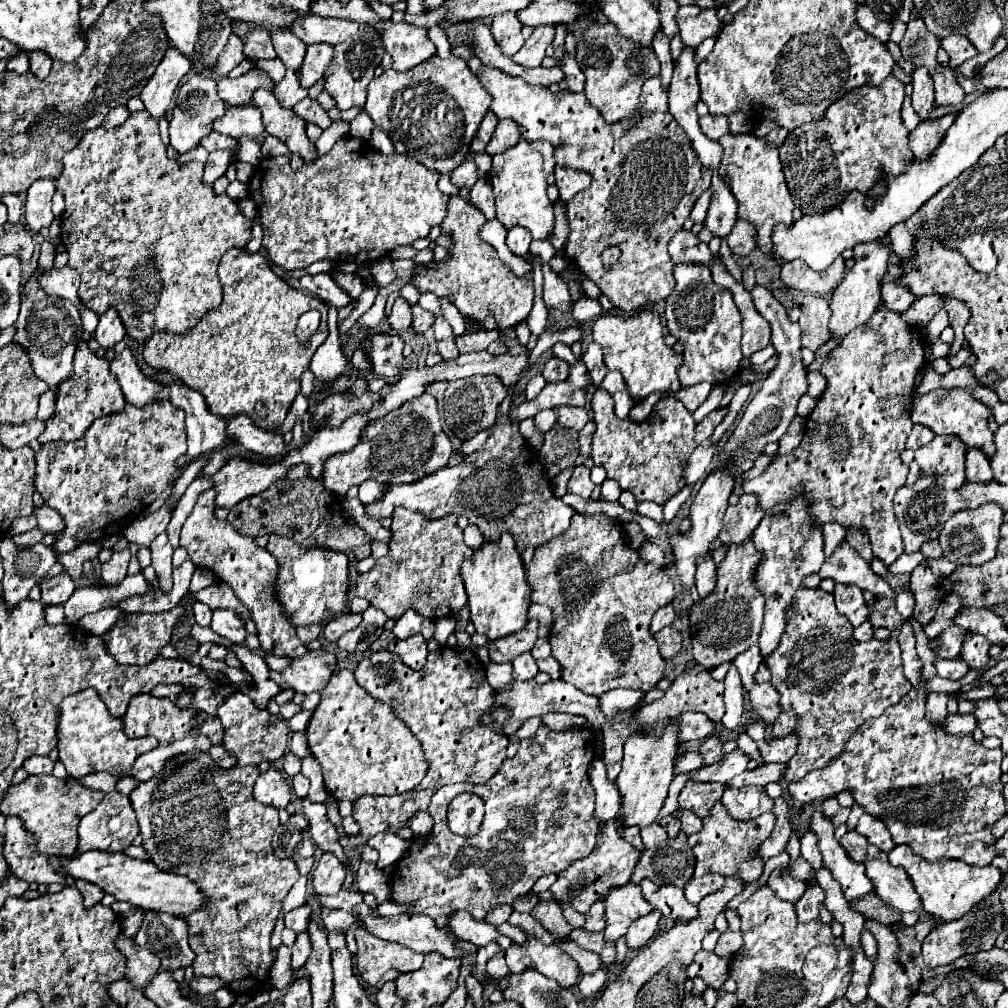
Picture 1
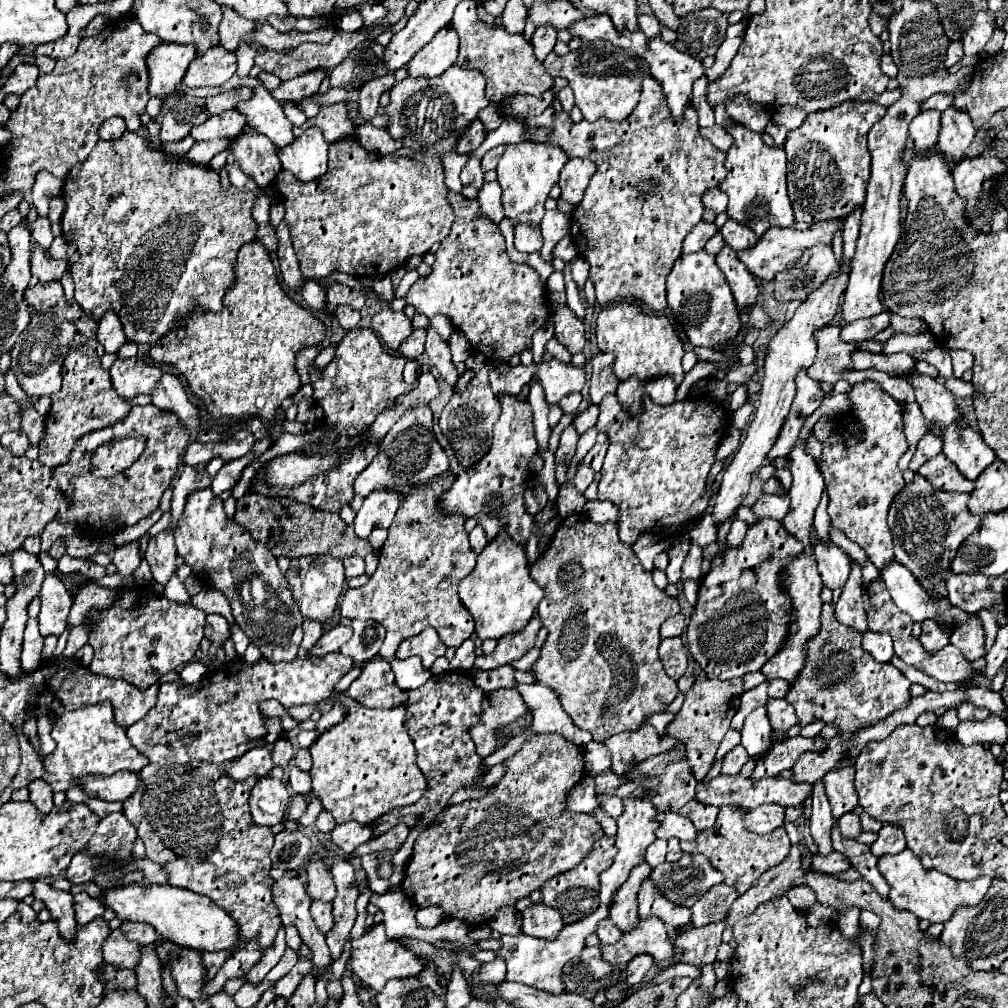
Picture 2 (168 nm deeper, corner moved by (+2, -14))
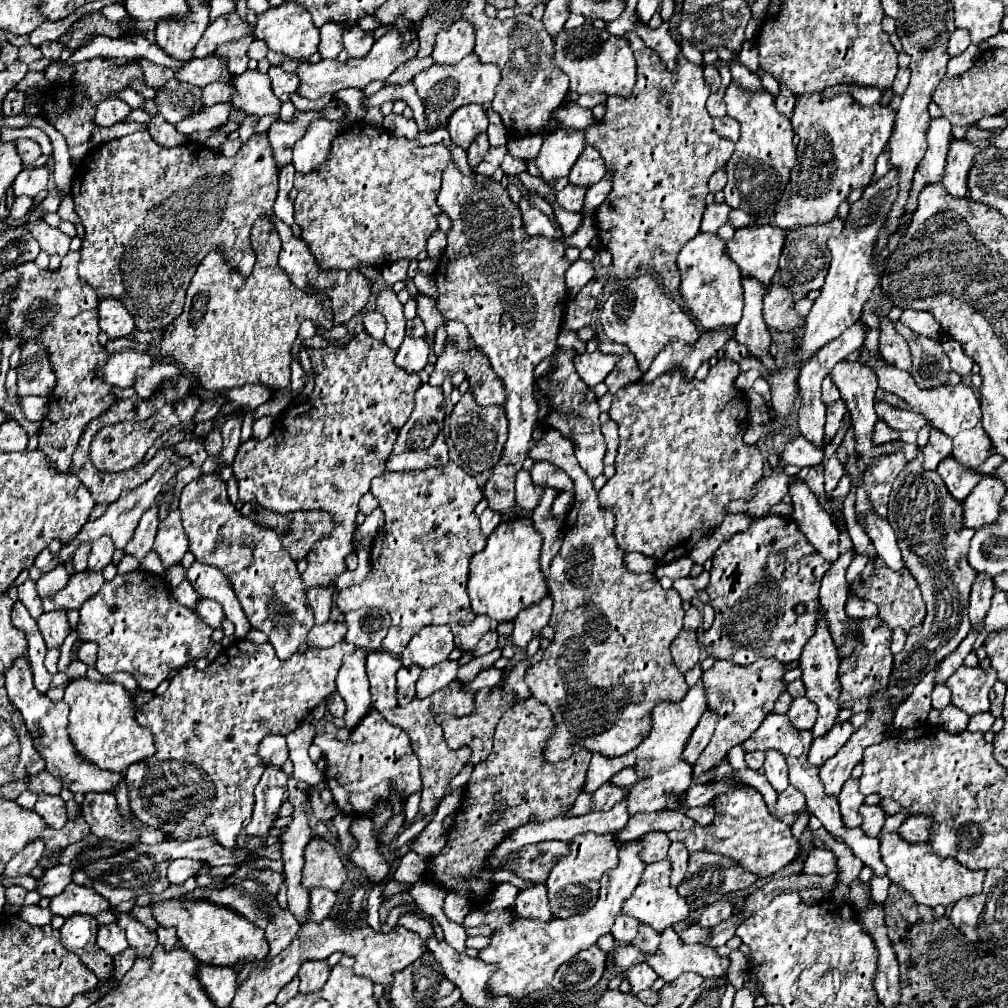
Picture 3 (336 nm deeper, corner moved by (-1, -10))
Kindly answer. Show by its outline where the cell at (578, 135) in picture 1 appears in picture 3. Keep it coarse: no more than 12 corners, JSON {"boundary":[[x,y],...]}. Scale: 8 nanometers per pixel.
{"boundary":[[638,36],[632,98],[582,130],[612,188],[594,210],[614,280],[680,284],[716,136],[700,66]]}

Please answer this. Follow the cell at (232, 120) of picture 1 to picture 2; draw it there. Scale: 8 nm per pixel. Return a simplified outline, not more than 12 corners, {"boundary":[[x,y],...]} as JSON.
{"boundary":[[237,110],[193,126],[197,142],[239,136],[245,116]]}

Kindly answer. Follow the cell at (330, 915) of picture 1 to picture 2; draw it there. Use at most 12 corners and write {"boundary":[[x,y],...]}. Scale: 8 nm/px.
{"boundary":[[315,900],[311,916],[327,934],[333,928],[331,904]]}

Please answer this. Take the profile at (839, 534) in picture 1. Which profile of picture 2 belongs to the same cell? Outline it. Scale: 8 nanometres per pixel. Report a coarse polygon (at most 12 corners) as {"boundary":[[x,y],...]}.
{"boundary":[[821,496],[815,522],[817,534],[823,540],[829,540],[831,520],[827,516],[827,496]]}

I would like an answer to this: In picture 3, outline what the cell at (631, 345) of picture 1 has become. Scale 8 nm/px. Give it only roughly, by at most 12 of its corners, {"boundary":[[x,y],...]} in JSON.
{"boundary":[[652,276],[618,284],[600,322],[640,372],[698,326]]}

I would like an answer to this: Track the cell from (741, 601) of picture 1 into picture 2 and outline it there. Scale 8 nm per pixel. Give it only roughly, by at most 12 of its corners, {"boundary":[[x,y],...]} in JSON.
{"boundary":[[763,518],[701,580],[689,652],[709,678],[761,670],[789,628],[785,564]]}

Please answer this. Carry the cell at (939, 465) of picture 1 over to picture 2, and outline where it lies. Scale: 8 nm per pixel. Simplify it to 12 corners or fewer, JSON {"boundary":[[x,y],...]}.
{"boundary":[[945,454],[919,468],[935,488],[973,492],[973,482]]}

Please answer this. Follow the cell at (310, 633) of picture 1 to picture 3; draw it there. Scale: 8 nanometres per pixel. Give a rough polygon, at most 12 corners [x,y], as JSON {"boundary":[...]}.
{"boundary":[[312,588],[308,604],[316,624],[330,618],[332,588]]}

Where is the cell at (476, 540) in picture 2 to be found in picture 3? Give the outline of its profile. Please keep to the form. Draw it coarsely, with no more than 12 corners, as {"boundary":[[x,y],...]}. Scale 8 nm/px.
{"boundary":[[484,510],[480,516],[482,534],[488,538],[502,522],[502,516]]}

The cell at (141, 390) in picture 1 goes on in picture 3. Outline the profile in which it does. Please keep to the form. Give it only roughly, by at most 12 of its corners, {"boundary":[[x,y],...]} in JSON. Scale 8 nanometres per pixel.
{"boundary":[[122,350],[100,368],[106,382],[132,388],[138,368],[152,366],[148,352]]}

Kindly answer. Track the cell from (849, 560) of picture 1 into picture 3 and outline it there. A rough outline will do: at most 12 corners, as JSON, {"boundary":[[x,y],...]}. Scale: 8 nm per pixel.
{"boundary":[[796,476],[790,484],[792,518],[834,564],[840,530],[818,498]]}

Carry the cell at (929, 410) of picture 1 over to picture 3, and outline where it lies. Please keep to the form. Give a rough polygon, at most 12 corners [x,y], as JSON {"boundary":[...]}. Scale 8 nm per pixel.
{"boundary":[[880,316],[882,358],[910,372],[908,342],[896,334],[892,322]]}

